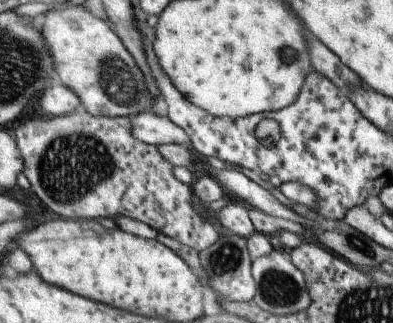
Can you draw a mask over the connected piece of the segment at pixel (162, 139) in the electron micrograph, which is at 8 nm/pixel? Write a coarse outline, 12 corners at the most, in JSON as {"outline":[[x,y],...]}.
{"outline":[[147,110],[129,118],[131,134],[154,146],[191,148],[185,131]]}

